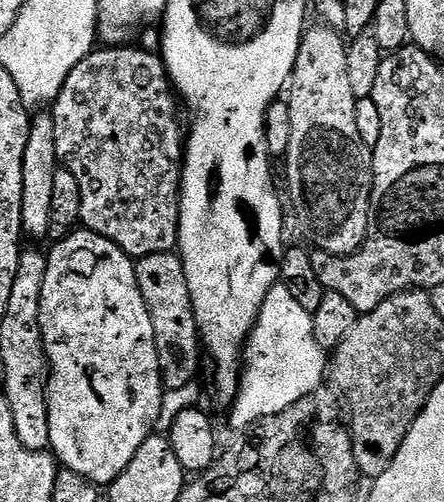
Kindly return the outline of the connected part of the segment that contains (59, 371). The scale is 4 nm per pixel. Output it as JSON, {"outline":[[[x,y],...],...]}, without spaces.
{"outline":[[[77,230],[65,236],[63,240],[51,245],[52,252],[47,253],[46,282],[42,282],[42,310],[40,311],[40,329],[44,335],[44,353],[48,355],[50,375],[48,377],[48,413],[50,414],[50,451],[63,467],[74,470],[74,474],[82,474],[97,486],[113,484],[130,466],[130,462],[138,454],[138,450],[148,436],[157,431],[156,423],[160,420],[160,411],[164,408],[166,389],[160,377],[158,366],[158,350],[154,346],[154,322],[150,322],[150,310],[146,310],[146,302],[142,298],[142,290],[138,286],[136,265],[133,257],[127,256],[110,238],[102,238],[102,234],[94,234],[87,230]]]}

